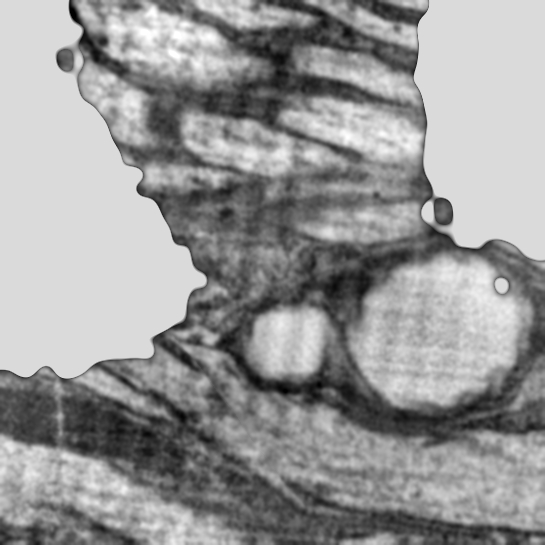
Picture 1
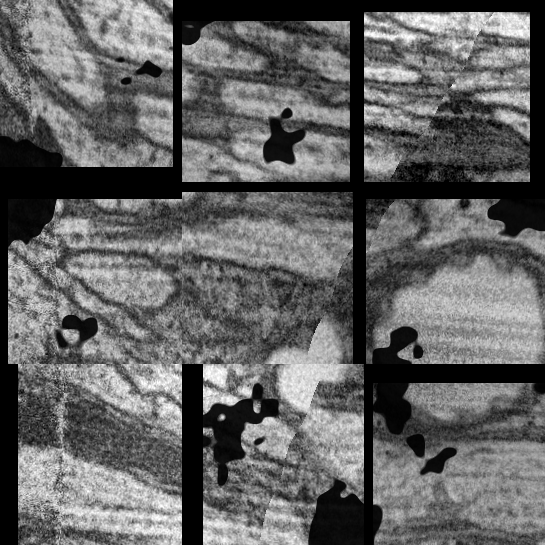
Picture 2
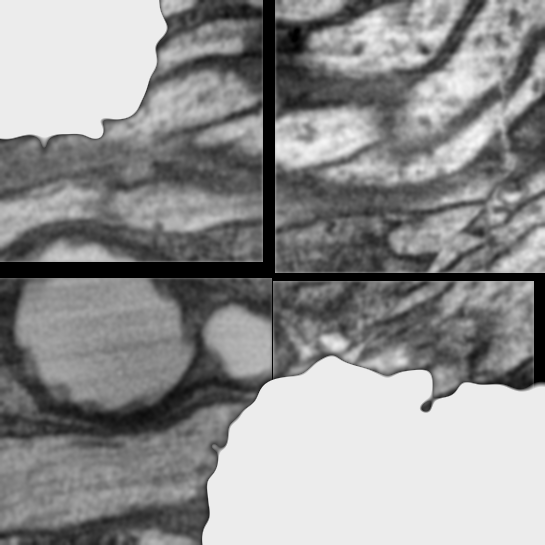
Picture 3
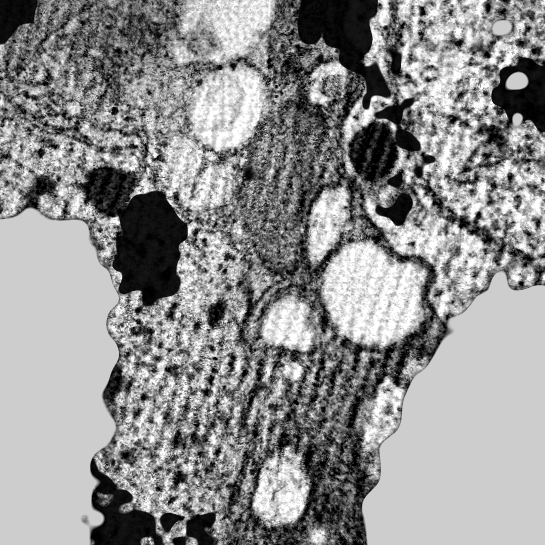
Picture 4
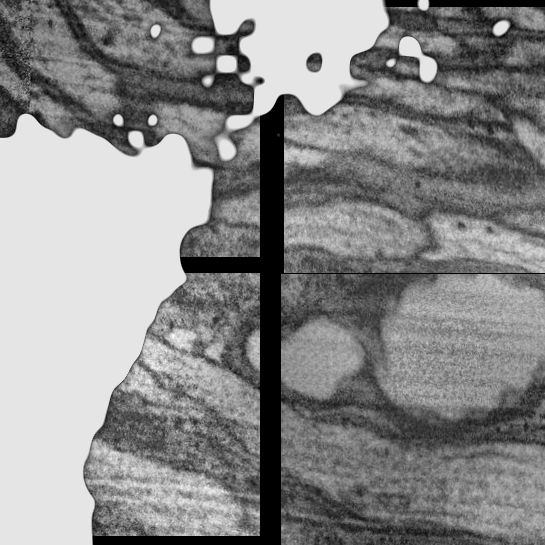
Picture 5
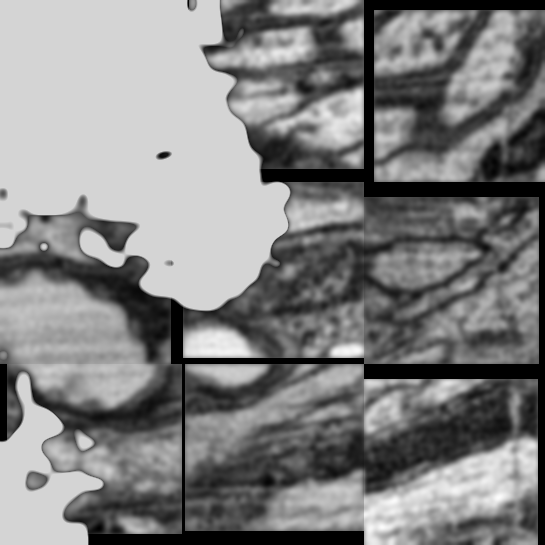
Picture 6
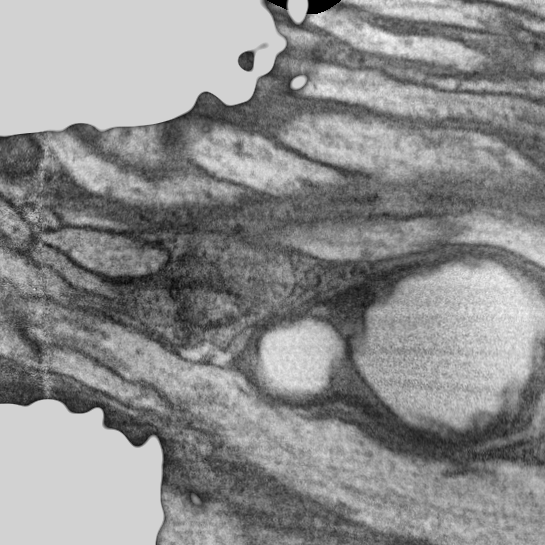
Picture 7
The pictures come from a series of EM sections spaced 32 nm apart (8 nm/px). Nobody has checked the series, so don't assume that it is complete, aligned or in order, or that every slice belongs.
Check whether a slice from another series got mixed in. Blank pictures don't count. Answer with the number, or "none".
4

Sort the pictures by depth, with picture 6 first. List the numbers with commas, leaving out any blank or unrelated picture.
6, 2, 5, 3, 7, 1

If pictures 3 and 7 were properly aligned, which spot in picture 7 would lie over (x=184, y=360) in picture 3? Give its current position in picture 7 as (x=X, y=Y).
(x=369, y=372)

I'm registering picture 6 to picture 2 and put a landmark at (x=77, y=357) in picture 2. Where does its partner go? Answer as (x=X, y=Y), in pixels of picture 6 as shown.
(x=484, y=333)

